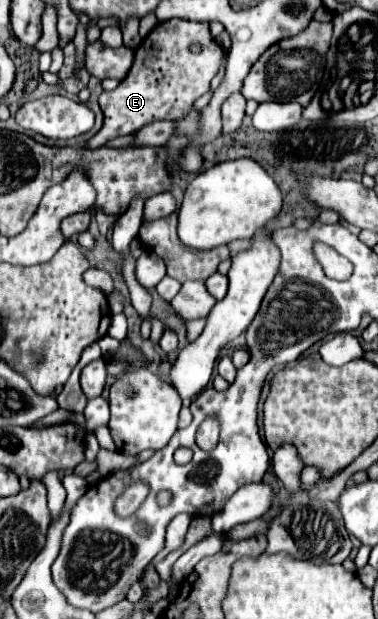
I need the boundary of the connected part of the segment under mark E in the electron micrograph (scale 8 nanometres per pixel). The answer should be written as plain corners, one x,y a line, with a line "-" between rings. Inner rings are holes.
168,19
158,23
152,33
140,43
134,53
130,73
112,91
102,91
100,107
104,113
102,129
84,145
84,149
100,149
116,137
124,137
154,121
178,121
192,111
192,105
202,97
218,73
222,49
210,37
208,23
192,23
184,19
-
200,43
202,51
192,53
190,45

